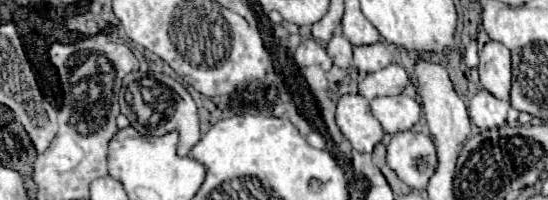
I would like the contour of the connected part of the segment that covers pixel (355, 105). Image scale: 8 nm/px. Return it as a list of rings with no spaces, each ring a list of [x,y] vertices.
[[[344,94],[338,100],[336,124],[342,130],[344,138],[358,152],[372,152],[374,144],[384,138],[382,126],[370,112],[370,102],[360,94]]]

